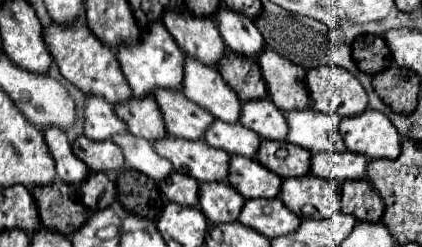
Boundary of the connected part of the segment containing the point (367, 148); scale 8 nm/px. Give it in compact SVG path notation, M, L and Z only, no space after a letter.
M367 109L363 115L355 115L351 119L341 119L341 127L339 127L345 145L351 153L359 153L365 155L367 159L397 159L401 153L401 137L395 129L395 125L379 111L371 111Z

